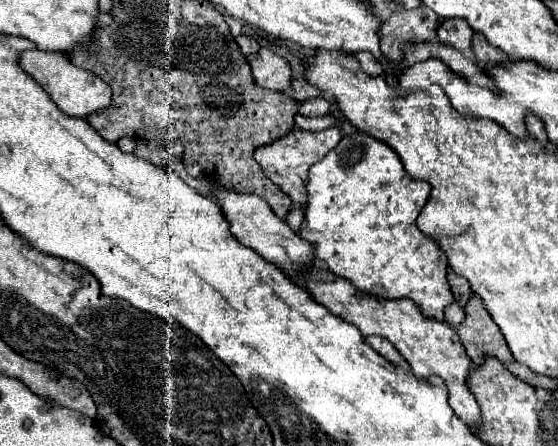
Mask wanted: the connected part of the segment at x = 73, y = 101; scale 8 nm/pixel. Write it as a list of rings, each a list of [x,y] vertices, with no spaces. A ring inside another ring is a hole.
[[[39,49],[21,51],[19,65],[51,95],[55,105],[71,117],[87,117],[89,113],[111,105],[111,87],[103,79],[99,79],[95,73],[75,67],[63,53],[43,53]]]

